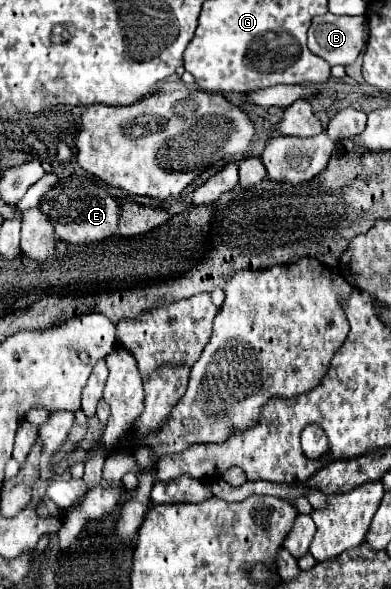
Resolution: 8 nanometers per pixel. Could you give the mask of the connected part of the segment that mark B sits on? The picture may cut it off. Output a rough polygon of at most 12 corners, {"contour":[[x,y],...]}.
{"contour":[[315,16],[309,50],[347,66],[367,44],[367,16]]}

